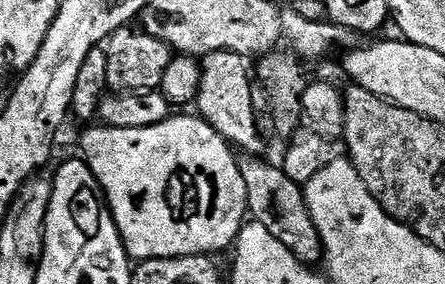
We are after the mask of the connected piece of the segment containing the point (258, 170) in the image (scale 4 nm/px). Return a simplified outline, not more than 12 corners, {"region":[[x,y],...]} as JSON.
{"region":[[263,156],[239,162],[250,217],[303,263],[323,242],[304,189]]}

